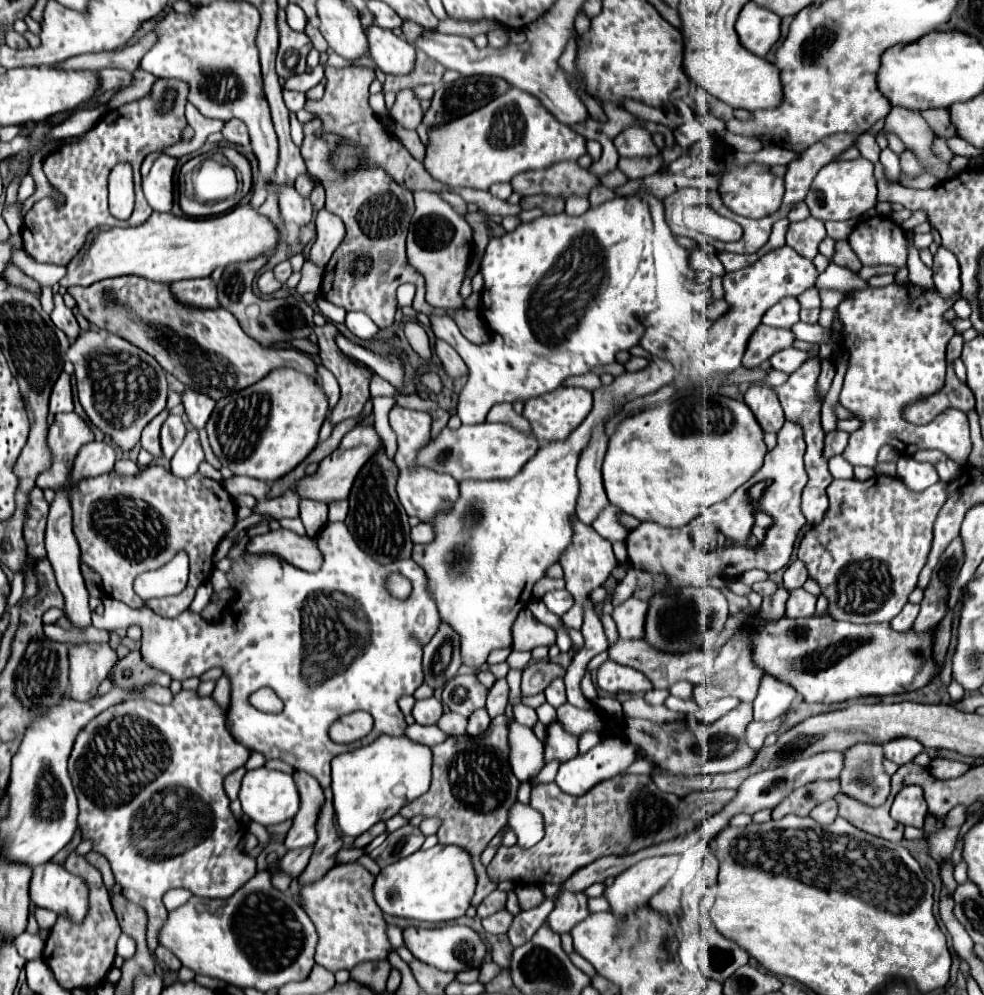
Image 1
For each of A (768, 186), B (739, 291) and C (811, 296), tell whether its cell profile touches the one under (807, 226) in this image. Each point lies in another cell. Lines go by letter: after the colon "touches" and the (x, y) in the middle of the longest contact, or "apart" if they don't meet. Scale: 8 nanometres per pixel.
A: apart
B: touches (797, 252)
C: apart

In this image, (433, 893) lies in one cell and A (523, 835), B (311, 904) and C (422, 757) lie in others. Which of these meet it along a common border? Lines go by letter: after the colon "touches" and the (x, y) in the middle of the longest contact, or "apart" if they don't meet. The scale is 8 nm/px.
A: apart
B: touches (374, 897)
C: apart

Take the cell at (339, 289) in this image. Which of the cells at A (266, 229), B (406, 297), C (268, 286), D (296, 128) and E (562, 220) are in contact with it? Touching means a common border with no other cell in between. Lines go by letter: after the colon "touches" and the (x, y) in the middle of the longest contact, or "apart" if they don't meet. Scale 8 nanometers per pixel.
A: apart
B: touches (414, 293)
C: apart
D: touches (304, 136)
E: touches (462, 333)

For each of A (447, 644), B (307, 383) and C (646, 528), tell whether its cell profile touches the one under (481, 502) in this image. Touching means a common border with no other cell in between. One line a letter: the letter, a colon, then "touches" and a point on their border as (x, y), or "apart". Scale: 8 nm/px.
A: touches (458, 640)
B: apart
C: apart

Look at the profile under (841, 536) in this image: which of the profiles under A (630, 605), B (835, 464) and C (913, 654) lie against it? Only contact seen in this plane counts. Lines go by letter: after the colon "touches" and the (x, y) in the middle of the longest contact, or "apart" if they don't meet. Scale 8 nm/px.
A: apart
B: touches (843, 479)
C: touches (853, 622)

